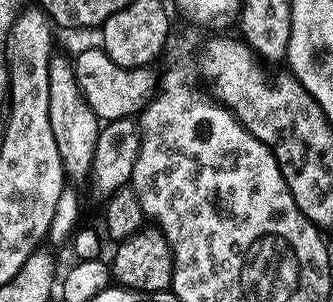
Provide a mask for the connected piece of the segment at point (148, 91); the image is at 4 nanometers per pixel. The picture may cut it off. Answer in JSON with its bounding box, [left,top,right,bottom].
[74,48,158,122]

